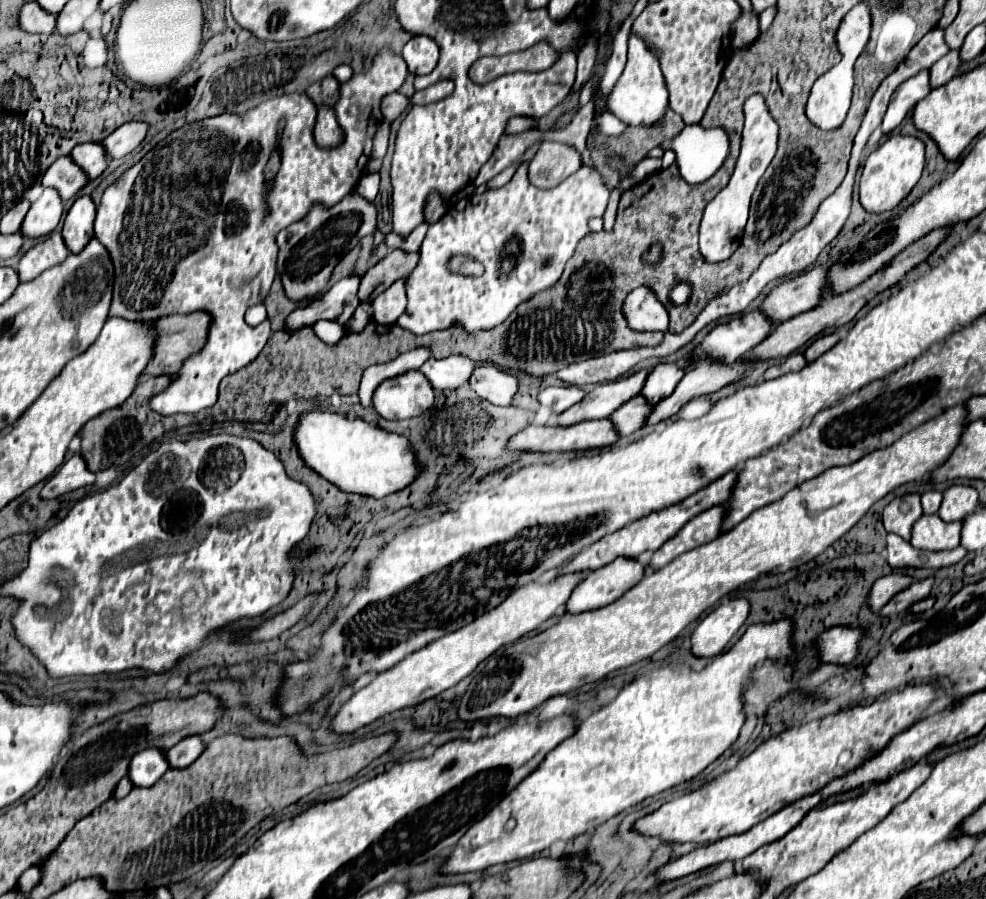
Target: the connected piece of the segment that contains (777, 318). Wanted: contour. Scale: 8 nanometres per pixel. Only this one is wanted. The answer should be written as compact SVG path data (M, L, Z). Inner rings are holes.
M831 261L819 267L813 267L793 279L785 279L781 285L771 289L771 293L763 299L759 309L773 323L781 323L803 311L813 309L815 305L819 305L819 299L823 293L823 281L827 277L829 265Z

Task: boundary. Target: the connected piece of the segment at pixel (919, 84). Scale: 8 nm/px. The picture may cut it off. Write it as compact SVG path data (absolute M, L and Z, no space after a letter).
M929 69L919 71L917 75L909 77L903 81L895 95L891 97L889 109L883 119L883 133L891 133L899 123L905 119L905 115L915 107L915 103L931 93L931 83L929 83Z

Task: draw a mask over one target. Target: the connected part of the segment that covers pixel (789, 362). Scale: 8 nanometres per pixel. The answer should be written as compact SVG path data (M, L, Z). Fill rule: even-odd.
M793 353L787 359L783 359L781 363L769 367L765 371L765 379L773 379L773 377L779 377L779 375L785 375L785 373L791 373L791 371L799 371L799 369L805 367L805 363L807 361L805 361L805 357L801 353Z

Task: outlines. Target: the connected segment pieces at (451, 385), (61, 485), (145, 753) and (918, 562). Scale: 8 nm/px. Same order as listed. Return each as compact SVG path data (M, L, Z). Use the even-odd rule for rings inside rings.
M445 357L445 359L427 359L419 371L429 379L429 383L435 389L455 389L461 385L467 385L467 379L473 371L475 363L463 357Z
M75 453L71 459L67 459L59 467L59 471L55 471L49 477L49 481L45 483L45 487L41 491L41 497L43 499L55 499L63 493L75 491L75 489L91 485L91 483L95 483L95 473L91 473L87 469L87 461L83 459L83 455Z
M151 747L139 751L129 765L129 779L135 787L153 787L169 769L165 749Z
M895 533L887 535L887 561L891 567L947 567L957 563L967 555L965 547L955 547L951 551L923 551L915 549L909 541Z

